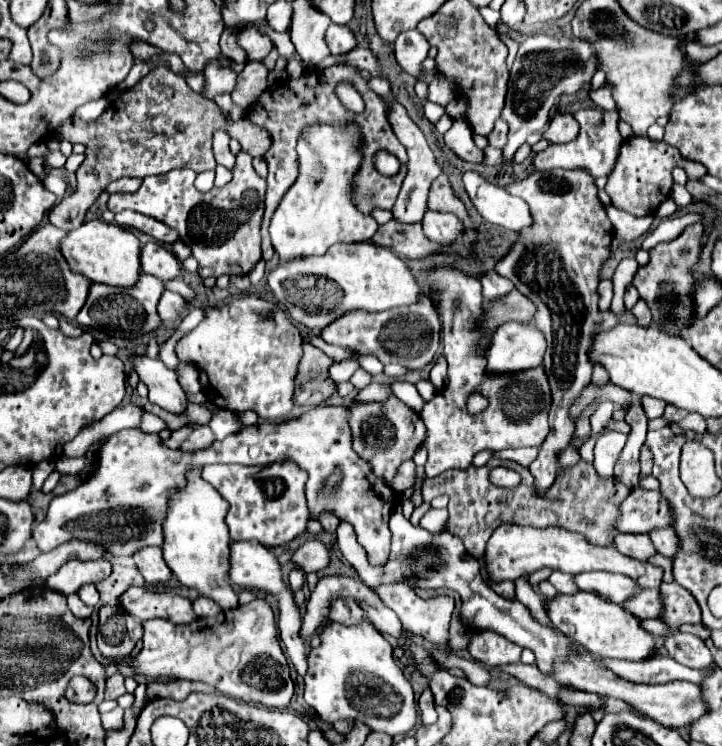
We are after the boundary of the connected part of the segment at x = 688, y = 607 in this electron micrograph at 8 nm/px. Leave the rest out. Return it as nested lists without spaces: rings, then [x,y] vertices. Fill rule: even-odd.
[[[662,582],[660,590],[664,596],[662,620],[666,624],[676,628],[686,622],[690,622],[690,624],[700,622],[700,608],[698,608],[698,602],[694,600],[694,596],[690,596],[690,592],[686,592],[680,584],[674,584],[674,582],[670,582],[670,584]]]

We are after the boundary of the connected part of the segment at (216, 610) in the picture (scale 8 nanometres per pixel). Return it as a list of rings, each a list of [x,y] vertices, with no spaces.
[[[196,598],[194,600],[194,612],[200,616],[200,618],[208,618],[208,616],[216,616],[216,614],[220,614],[222,612],[222,608],[214,602],[214,600],[210,600],[210,598]]]

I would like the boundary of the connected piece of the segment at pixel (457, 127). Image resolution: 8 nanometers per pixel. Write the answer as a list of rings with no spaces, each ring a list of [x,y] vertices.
[[[454,120],[454,126],[444,134],[446,144],[452,148],[452,152],[462,158],[464,162],[470,164],[480,164],[482,162],[482,150],[476,148],[474,140],[472,140],[472,132],[470,126],[462,120]]]

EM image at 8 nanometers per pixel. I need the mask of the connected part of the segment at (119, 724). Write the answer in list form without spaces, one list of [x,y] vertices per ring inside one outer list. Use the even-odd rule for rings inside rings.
[[[116,708],[112,712],[102,714],[102,724],[106,730],[122,730],[124,728],[124,708]]]

